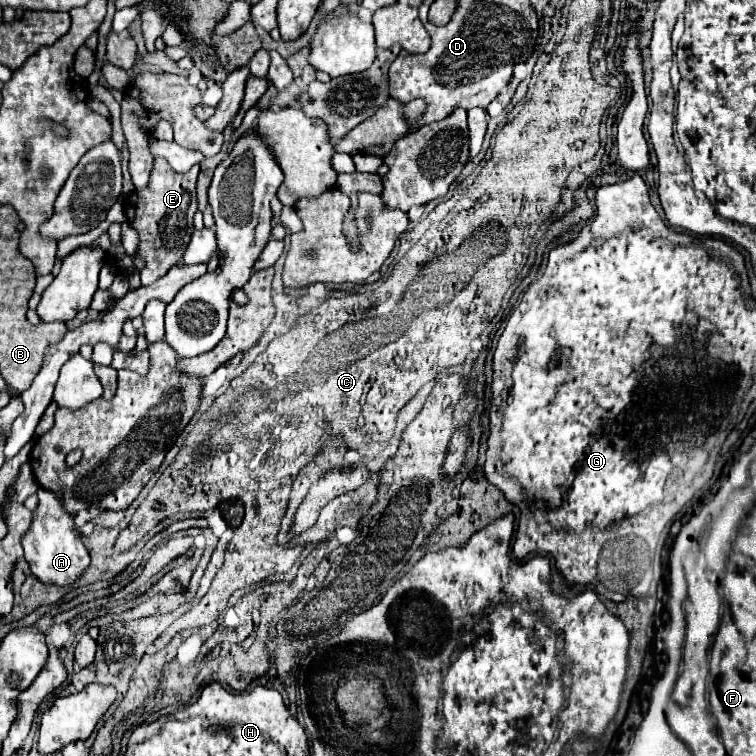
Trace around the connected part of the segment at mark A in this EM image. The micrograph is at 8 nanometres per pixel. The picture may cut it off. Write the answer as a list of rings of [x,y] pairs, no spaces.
[[[40,488],[38,508],[32,514],[32,524],[26,530],[26,536],[22,536],[24,558],[30,564],[32,574],[42,584],[54,584],[54,586],[68,586],[76,582],[90,566],[90,554],[84,548],[82,534],[74,524],[74,516],[64,510],[62,500],[64,500],[62,492],[48,492]]]

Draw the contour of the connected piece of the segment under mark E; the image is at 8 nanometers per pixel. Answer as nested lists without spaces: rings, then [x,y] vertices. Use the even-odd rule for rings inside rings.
[[[156,158],[146,190],[134,190],[124,200],[126,218],[140,234],[140,248],[136,254],[146,260],[146,268],[140,270],[142,286],[154,284],[182,260],[182,252],[194,232],[192,216],[196,212],[196,176],[198,166],[192,166],[186,174],[178,174],[164,158]]]

